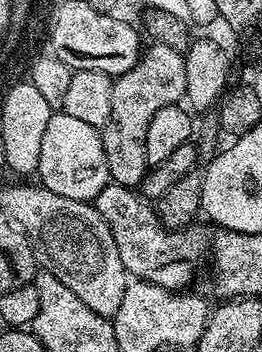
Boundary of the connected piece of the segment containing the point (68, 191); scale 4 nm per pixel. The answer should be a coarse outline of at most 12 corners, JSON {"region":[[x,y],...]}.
{"region":[[53,113],[39,185],[91,203],[110,183],[95,126]]}

